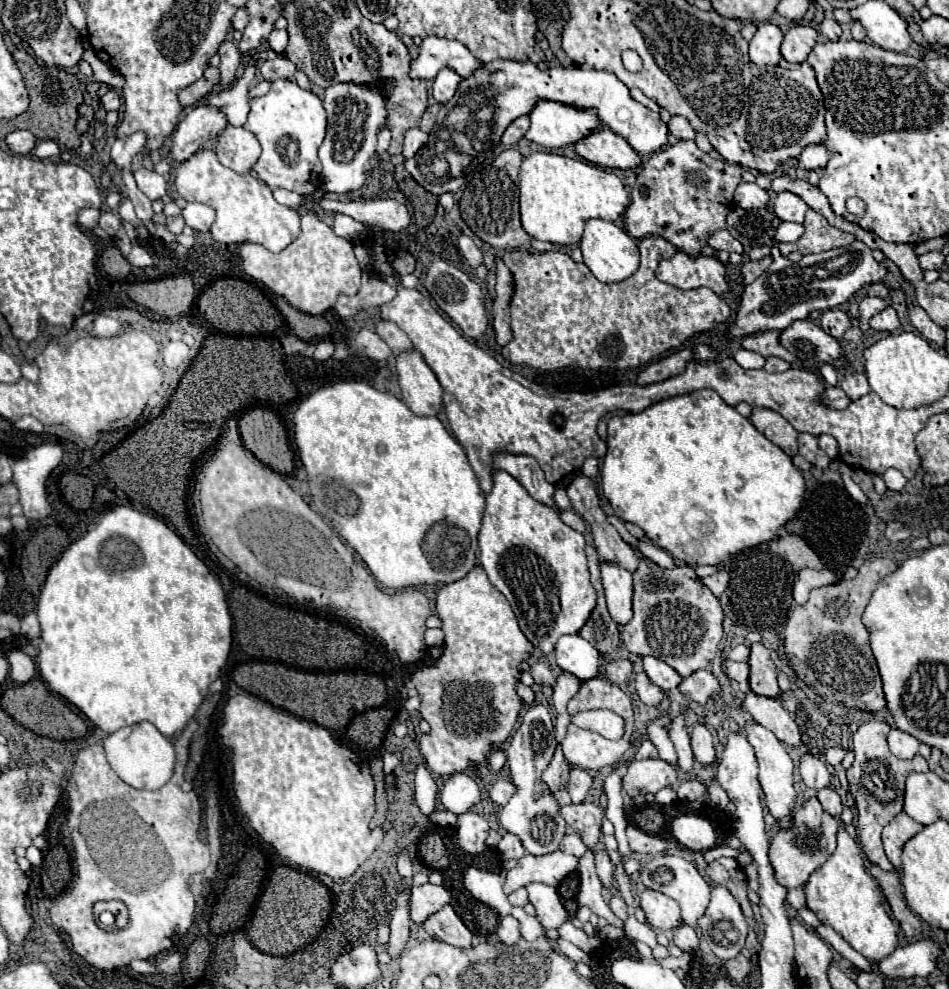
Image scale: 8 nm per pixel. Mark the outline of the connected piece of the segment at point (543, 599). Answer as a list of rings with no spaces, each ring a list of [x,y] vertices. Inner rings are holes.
[[[497,471],[493,483],[479,531],[479,563],[491,585],[511,603],[525,637],[549,653],[559,637],[577,633],[597,605],[583,551],[585,539],[567,527],[555,509],[537,503],[507,471]]]

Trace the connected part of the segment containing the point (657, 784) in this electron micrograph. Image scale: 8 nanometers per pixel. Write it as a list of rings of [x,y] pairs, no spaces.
[[[663,759],[631,761],[629,771],[623,777],[623,789],[631,799],[635,799],[637,795],[655,795],[659,789],[673,785],[675,779],[677,771]]]

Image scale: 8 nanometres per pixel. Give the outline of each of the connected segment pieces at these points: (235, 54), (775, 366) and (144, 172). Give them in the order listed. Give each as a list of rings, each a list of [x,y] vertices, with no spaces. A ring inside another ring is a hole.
[[[225,41],[219,47],[219,55],[221,55],[221,65],[219,65],[221,81],[219,83],[223,89],[229,89],[241,73],[241,53],[231,41]]]
[[[767,357],[767,363],[765,363],[763,369],[769,371],[769,373],[779,373],[779,371],[787,371],[787,369],[791,369],[791,365],[789,365],[787,361],[779,359],[779,357]]]
[[[141,167],[141,169],[137,169],[133,175],[135,175],[135,181],[137,181],[137,187],[139,187],[151,201],[163,199],[163,197],[167,195],[167,181],[165,181],[161,175],[157,175],[155,171]]]

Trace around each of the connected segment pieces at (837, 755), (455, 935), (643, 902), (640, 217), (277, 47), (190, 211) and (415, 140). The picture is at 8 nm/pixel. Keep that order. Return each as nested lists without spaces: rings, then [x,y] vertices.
[[[831,747],[825,751],[825,761],[835,767],[835,765],[841,764],[843,757],[845,757],[847,750],[841,747]]]
[[[445,905],[437,913],[429,915],[423,923],[423,929],[433,939],[439,939],[453,947],[471,947],[471,943],[473,943],[473,933],[455,915],[451,905]]]
[[[651,889],[641,891],[639,905],[645,911],[647,923],[657,931],[669,931],[681,923],[677,903],[659,891],[651,891]]]
[[[679,141],[657,151],[643,163],[625,211],[625,229],[631,237],[661,235],[687,255],[699,255],[709,231],[725,229],[725,217],[733,209],[733,191],[741,183],[741,165],[729,163],[717,153],[703,153],[695,141]]]
[[[271,31],[269,35],[269,47],[277,53],[277,55],[283,55],[285,53],[285,47],[287,47],[287,31]]]
[[[189,203],[181,211],[181,217],[193,231],[209,231],[209,227],[213,225],[213,209],[205,207],[203,203]]]
[[[419,127],[409,129],[405,133],[405,143],[403,143],[403,155],[405,157],[413,157],[423,145],[427,143],[427,133],[423,133]]]

